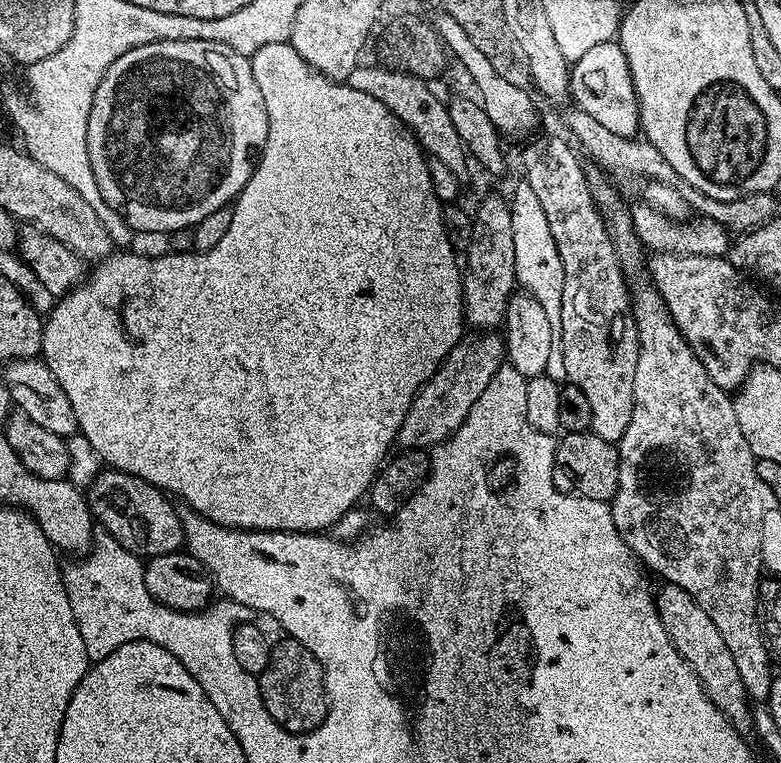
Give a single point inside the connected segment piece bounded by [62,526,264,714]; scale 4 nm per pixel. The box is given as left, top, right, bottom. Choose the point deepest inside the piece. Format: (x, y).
(107, 591)

